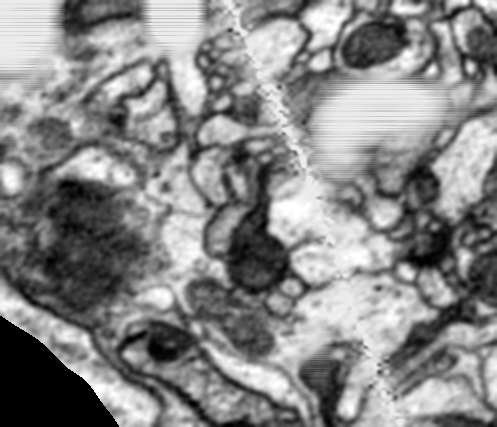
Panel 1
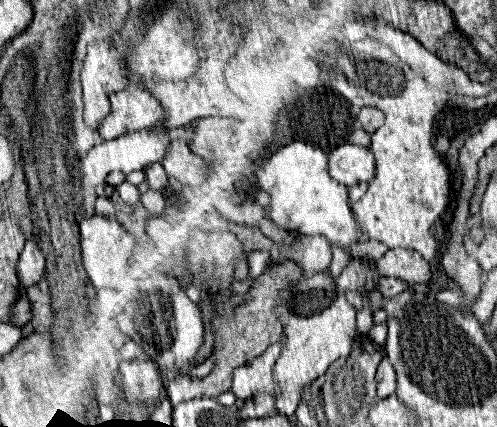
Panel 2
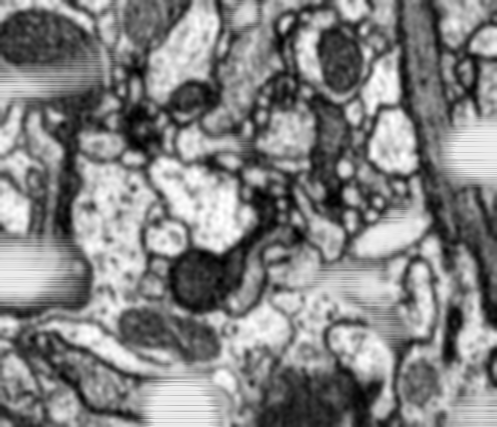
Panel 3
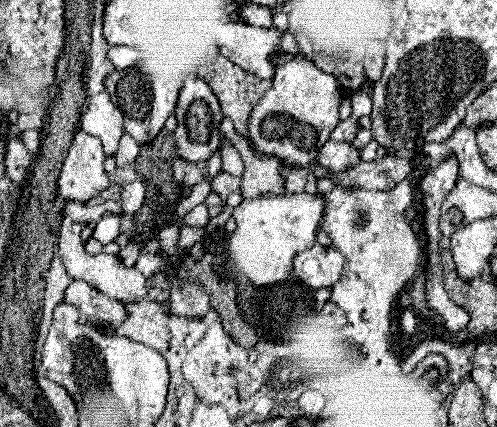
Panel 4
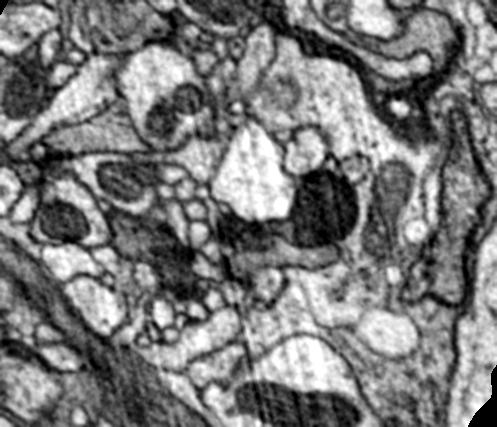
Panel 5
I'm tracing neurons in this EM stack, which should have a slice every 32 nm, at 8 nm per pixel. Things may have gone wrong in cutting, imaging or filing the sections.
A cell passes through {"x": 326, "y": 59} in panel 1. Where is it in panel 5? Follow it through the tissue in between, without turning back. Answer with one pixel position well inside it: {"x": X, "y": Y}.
{"x": 107, "y": 257}

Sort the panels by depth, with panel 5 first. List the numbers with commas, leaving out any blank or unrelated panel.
5, 4, 2, 3, 1

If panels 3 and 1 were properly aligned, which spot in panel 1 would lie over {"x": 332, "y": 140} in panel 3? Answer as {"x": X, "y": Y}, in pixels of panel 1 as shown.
{"x": 307, "y": 96}

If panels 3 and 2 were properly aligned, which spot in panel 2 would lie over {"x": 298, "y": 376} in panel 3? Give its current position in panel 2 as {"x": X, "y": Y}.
{"x": 226, "y": 27}

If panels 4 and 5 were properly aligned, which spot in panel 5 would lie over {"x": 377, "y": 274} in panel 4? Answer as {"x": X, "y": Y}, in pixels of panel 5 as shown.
{"x": 342, "y": 108}

